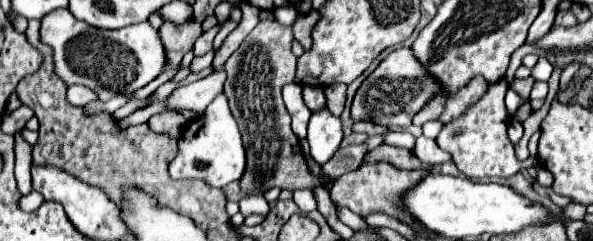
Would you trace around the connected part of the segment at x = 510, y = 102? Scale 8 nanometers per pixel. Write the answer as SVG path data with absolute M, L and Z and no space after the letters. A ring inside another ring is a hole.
M509 88L505 102L507 102L507 116L509 116L509 118L515 118L515 112L517 112L517 108L523 104L523 98L521 98L519 94L515 94L513 88Z

